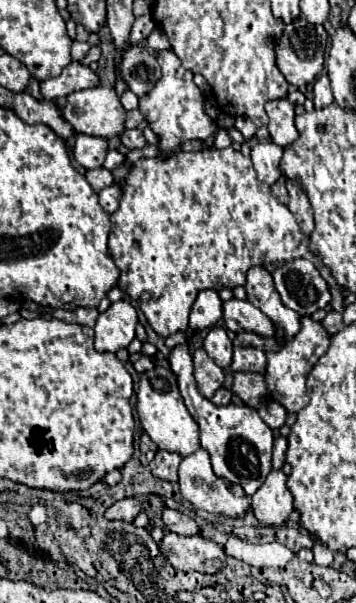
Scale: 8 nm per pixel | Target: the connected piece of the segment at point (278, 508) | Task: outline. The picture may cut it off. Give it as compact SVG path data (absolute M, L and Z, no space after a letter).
M272 470L266 482L252 496L252 512L260 524L282 526L292 512L292 494L286 486L286 474Z

